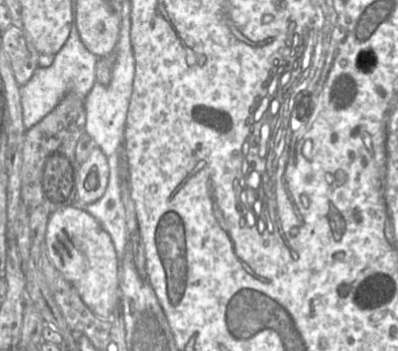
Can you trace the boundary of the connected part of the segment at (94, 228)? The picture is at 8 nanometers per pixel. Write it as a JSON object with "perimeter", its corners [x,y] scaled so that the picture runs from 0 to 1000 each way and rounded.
{"perimeter":[[[166,587],[123,615],[113,698],[121,732],[183,812],[216,872],[256,909],[281,909],[302,880],[299,738],[276,670],[221,604]]]}

